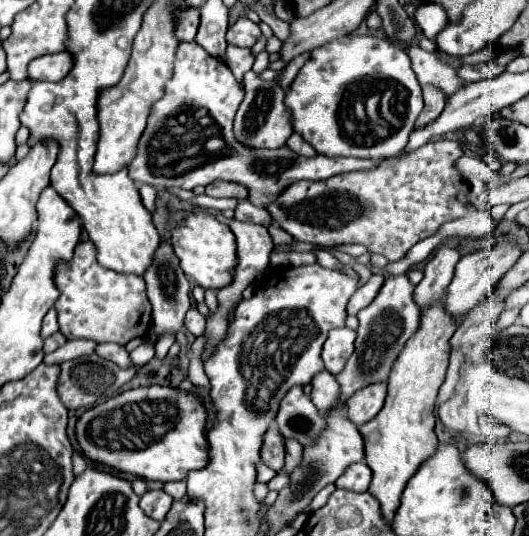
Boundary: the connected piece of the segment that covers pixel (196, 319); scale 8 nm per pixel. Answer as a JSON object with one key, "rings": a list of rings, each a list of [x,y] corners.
{"rings":[[[195,306],[189,308],[185,314],[185,330],[189,334],[193,334],[195,338],[199,338],[205,332],[205,318],[199,314],[199,310]]]}

